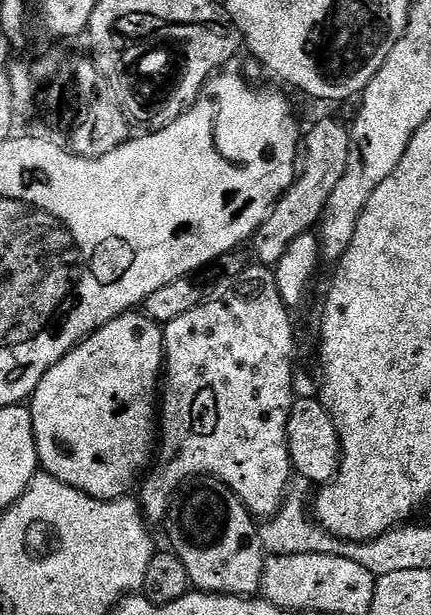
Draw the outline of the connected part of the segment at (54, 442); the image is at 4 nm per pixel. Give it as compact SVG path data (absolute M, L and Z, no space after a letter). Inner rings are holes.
M131 310L124 313L123 316L117 316L103 328L97 328L87 340L77 344L67 356L60 358L60 362L56 362L56 366L52 366L52 370L48 370L48 374L44 374L44 378L40 378L40 386L36 386L28 404L34 423L34 437L36 438L36 450L41 471L47 472L52 478L56 478L97 500L123 499L129 493L126 491L133 486L134 479L136 479L136 484L139 477L147 471L156 452L156 393L160 388L160 377L164 372L165 359L166 338L163 325L161 323L158 325L152 317L145 316L142 310Z

